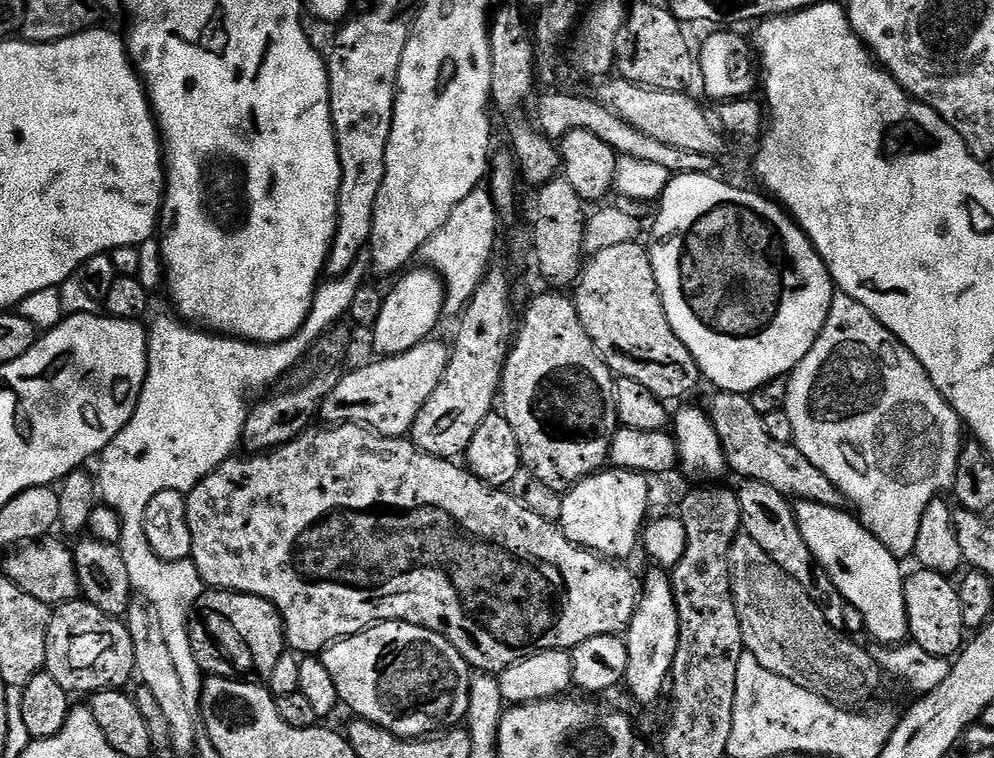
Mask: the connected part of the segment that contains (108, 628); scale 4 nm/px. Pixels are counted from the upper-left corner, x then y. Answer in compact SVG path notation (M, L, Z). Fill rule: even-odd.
M77 598L59 605L53 611L46 634L45 669L70 694L76 692L102 692L105 688L123 689L136 672L134 642L128 633L127 623L108 616L98 606Z

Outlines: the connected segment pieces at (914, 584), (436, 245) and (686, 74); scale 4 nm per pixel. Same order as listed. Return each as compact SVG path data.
M920 568L913 576L909 575L905 579L904 597L911 643L917 644L930 655L955 657L966 643L962 605L958 603L956 584L947 576L931 572L928 568Z
M477 190L462 198L458 206L454 206L446 226L442 226L442 230L438 230L438 234L434 234L430 242L426 242L422 260L444 281L445 313L463 312L474 290L484 279L485 272L493 263L492 247L496 244L496 220L498 221L498 213L491 191Z
M647 2L633 3L628 9L628 20L617 40L615 71L623 79L657 88L683 92L694 80L694 48L688 45L685 25L668 8L652 6Z

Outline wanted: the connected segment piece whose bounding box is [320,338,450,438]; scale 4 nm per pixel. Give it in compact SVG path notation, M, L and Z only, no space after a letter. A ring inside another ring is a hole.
M436 339L423 340L418 346L397 356L376 358L373 364L364 364L361 368L354 369L353 372L352 369L345 371L338 386L334 386L334 390L330 390L328 397L320 401L320 416L328 419L325 421L332 426L361 424L364 428L371 428L373 432L382 436L407 437L418 418L418 410L422 410L422 406L426 406L426 398L430 398L430 394L438 390L438 382L442 382L448 365L449 345Z

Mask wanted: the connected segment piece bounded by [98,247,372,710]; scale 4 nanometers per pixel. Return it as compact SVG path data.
M367 247L361 250L358 258L354 258L350 270L346 270L343 276L327 279L317 287L316 294L312 297L310 314L306 314L306 322L302 322L300 329L281 344L253 344L251 340L213 334L183 319L171 320L168 316L154 321L148 328L148 373L144 379L140 401L130 422L126 422L123 430L104 447L98 457L98 492L103 503L118 514L122 526L119 546L126 562L126 571L130 573L130 582L133 589L158 614L172 661L178 669L178 678L186 690L186 706L193 710L199 709L206 676L198 666L198 658L194 658L194 646L190 646L188 619L194 602L198 602L206 585L191 559L170 562L154 554L150 542L146 542L146 506L150 506L150 498L154 498L154 494L162 494L162 490L185 494L191 492L194 486L198 486L198 482L202 482L202 478L206 478L218 466L222 466L222 462L230 459L237 451L235 448L241 447L244 438L250 407L248 395L255 388L264 388L267 384L274 383L279 376L286 375L300 359L301 363L311 353L321 336L325 336L331 328L343 321L340 319L348 316L350 306L354 303L354 294L358 294L358 290L369 279L368 272L370 273L371 268L372 250Z

